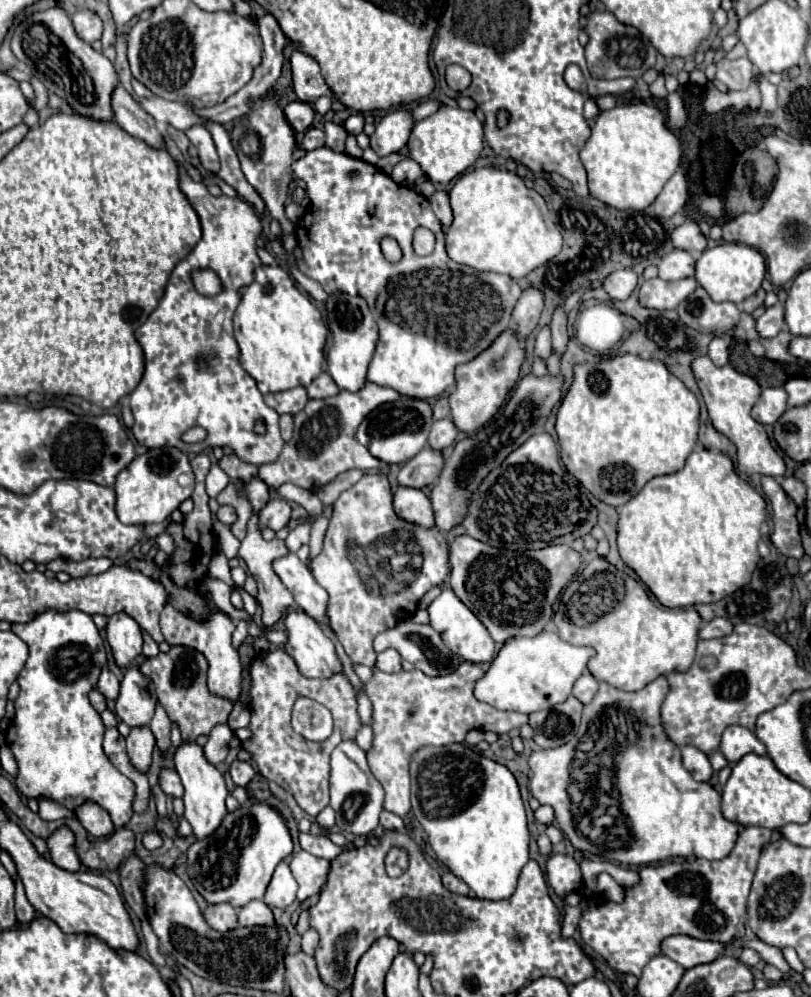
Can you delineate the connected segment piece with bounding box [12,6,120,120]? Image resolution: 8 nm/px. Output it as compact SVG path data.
M60 6L38 12L14 28L12 52L30 68L34 78L52 94L64 98L76 114L92 120L112 120L112 92L120 84L114 64L76 36L68 14Z

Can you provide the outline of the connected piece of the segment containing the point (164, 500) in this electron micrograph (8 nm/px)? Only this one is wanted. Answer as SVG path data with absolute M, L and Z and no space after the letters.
M166 446L136 456L116 478L116 514L124 524L164 522L194 490L194 472L186 452Z

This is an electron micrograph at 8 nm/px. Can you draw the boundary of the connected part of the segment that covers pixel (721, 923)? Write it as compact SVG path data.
M742 828L732 852L722 860L696 858L640 868L640 882L624 890L622 902L606 898L586 900L580 916L582 940L606 958L610 968L622 974L634 974L636 978L640 978L650 958L662 954L660 942L668 936L686 934L698 940L730 944L742 936L750 884L760 848L766 842L770 842L768 828Z

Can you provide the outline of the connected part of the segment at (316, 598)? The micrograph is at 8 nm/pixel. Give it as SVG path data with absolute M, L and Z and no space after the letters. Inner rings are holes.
M286 554L282 558L276 558L272 562L274 572L284 582L284 586L294 594L298 606L312 606L316 610L316 620L320 624L328 624L326 620L326 604L328 604L328 592L314 580L312 572L300 562L296 554Z

